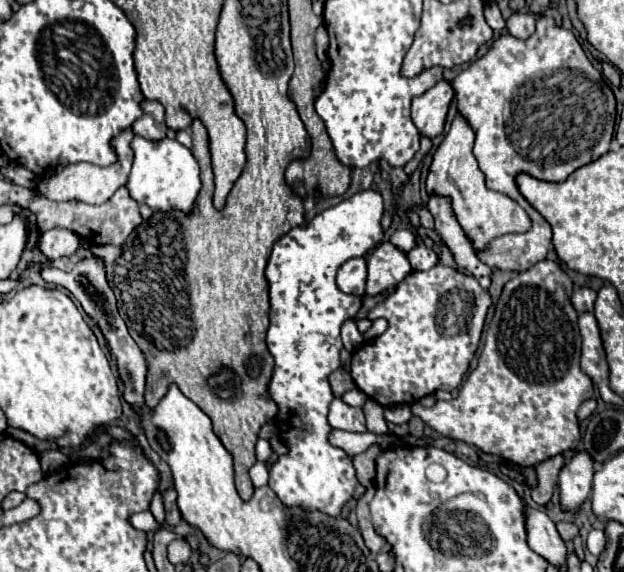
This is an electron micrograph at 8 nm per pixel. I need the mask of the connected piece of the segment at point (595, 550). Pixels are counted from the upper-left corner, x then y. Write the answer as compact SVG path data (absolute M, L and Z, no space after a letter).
M592 530L592 532L588 534L588 550L590 550L594 556L600 556L604 544L606 544L604 530Z

